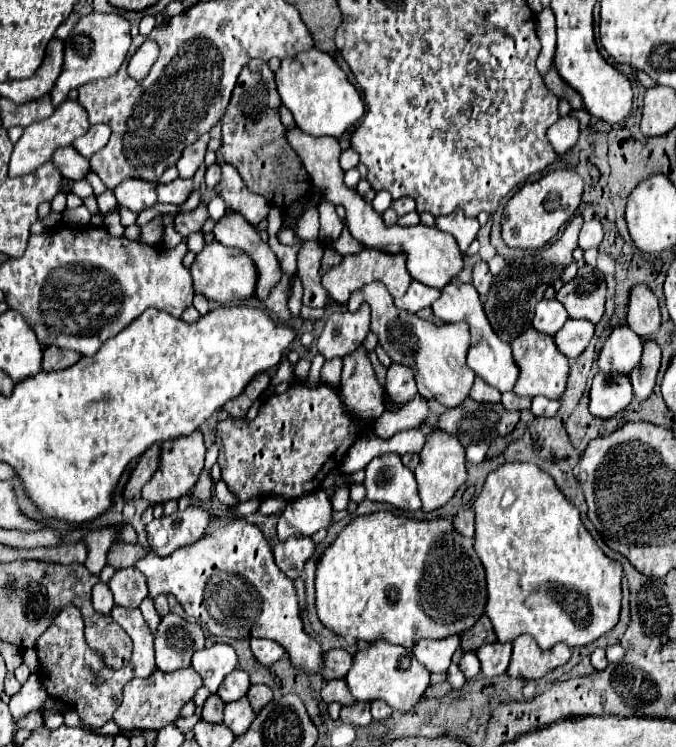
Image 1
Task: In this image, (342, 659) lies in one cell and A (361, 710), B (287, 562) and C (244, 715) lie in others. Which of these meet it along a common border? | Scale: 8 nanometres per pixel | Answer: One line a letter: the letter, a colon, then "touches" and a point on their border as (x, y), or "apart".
A: apart
B: apart
C: apart

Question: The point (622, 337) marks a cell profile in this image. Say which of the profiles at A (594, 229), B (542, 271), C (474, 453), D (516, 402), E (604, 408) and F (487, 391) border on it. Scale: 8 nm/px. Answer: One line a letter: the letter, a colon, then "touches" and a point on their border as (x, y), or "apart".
A: apart
B: apart
C: apart
D: apart
E: touches (613, 375)
F: apart

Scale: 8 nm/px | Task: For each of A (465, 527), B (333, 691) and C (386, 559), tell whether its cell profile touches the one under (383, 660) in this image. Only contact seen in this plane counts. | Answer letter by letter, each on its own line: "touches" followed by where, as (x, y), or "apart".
A: apart
B: touches (349, 690)
C: touches (390, 642)

